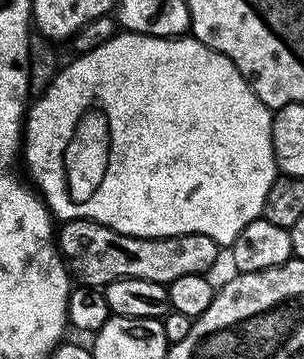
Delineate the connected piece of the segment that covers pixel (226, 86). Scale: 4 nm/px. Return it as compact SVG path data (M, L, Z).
M124 32L110 38L110 42L102 42L102 46L81 52L72 59L76 60L69 64L67 61L52 79L50 86L31 101L22 137L22 164L28 167L27 179L34 185L35 191L40 193L44 205L57 221L93 220L110 226L110 230L118 230L118 234L130 234L138 238L206 234L206 238L214 238L216 244L230 246L234 238L238 238L238 234L250 226L250 222L261 219L266 194L270 194L270 186L278 175L272 145L273 113L256 97L230 58L207 48L195 38L167 40L157 36L139 36L137 32Z

